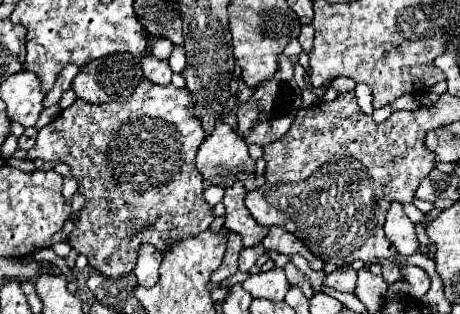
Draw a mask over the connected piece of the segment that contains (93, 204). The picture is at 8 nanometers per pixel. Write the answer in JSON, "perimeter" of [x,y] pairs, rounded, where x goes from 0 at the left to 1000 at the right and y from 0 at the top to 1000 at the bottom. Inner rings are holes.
{"perimeter":[[[313,252],[313,258],[291,283],[291,296],[287,296],[278,315],[270,315],[270,322],[204,334],[204,328],[183,328],[178,315],[165,315],[165,328],[161,328],[157,341],[139,347],[113,392],[104,392],[96,411],[83,417],[78,462],[61,481],[61,506],[122,513],[122,519],[143,519],[143,525],[152,532],[157,557],[170,570],[170,589],[174,589],[170,608],[187,627],[187,653],[183,653],[183,666],[170,678],[174,697],[170,697],[165,729],[161,729],[161,742],[157,742],[157,755],[152,755],[152,787],[165,793],[170,806],[187,812],[196,850],[213,857],[226,882],[252,889],[252,882],[265,882],[265,876],[291,863],[291,850],[296,850],[296,812],[300,812],[304,780],[326,774],[326,780],[335,780],[343,799],[357,799],[357,793],[365,793],[365,761],[391,768],[391,761],[400,761],[400,755],[430,748],[430,742],[448,736],[448,729],[457,723],[457,710],[465,704],[465,659],[452,653],[452,646],[443,640],[443,621],[439,621],[439,615],[443,615],[443,564],[435,564],[435,551],[430,551],[430,538],[426,538],[426,525],[422,525],[426,481],[430,481],[430,468],[435,468],[439,449],[443,449],[443,417],[439,417],[435,385],[426,385],[426,373],[417,373],[417,309],[413,309],[413,296],[409,296],[404,283],[383,283],[378,271],[357,277],[357,271],[339,271],[339,264]],[[322,704],[335,704],[335,717],[322,723],[322,729],[313,729],[313,736],[300,742],[296,755],[278,755],[278,723],[283,723],[283,717],[291,717],[291,710],[313,717],[313,710],[322,710]]]}

